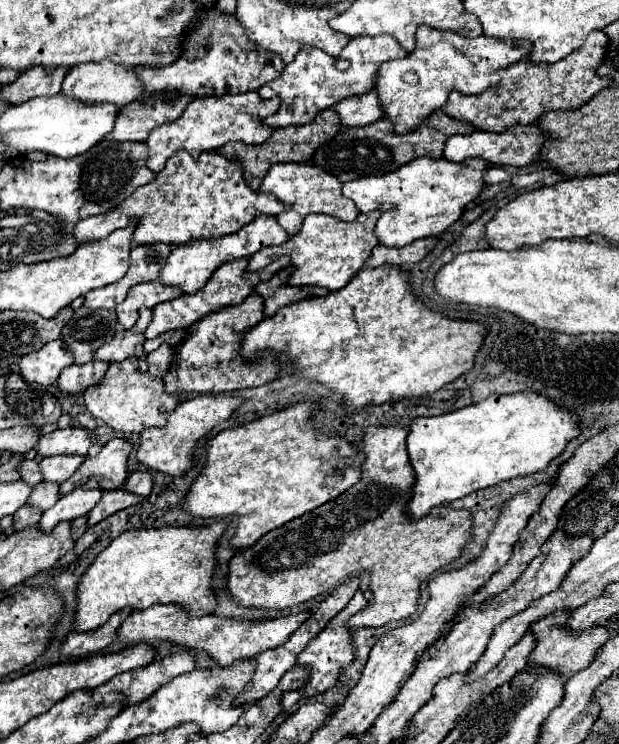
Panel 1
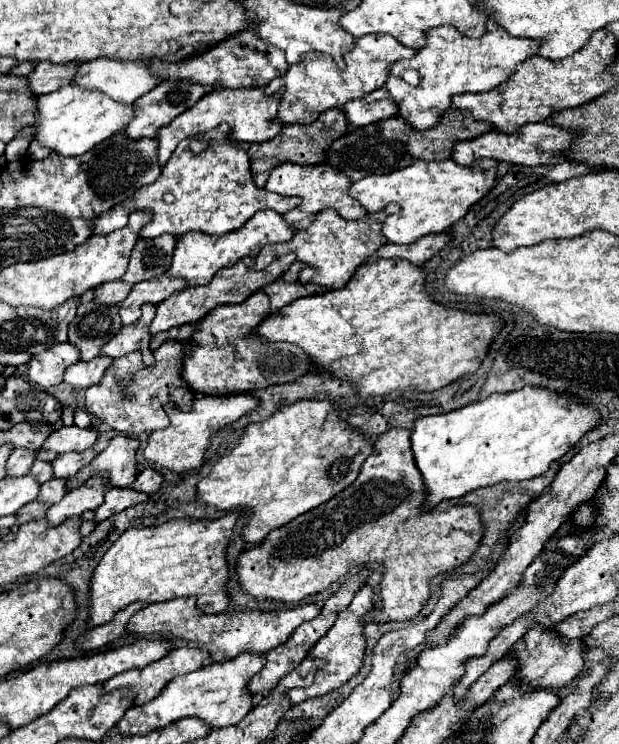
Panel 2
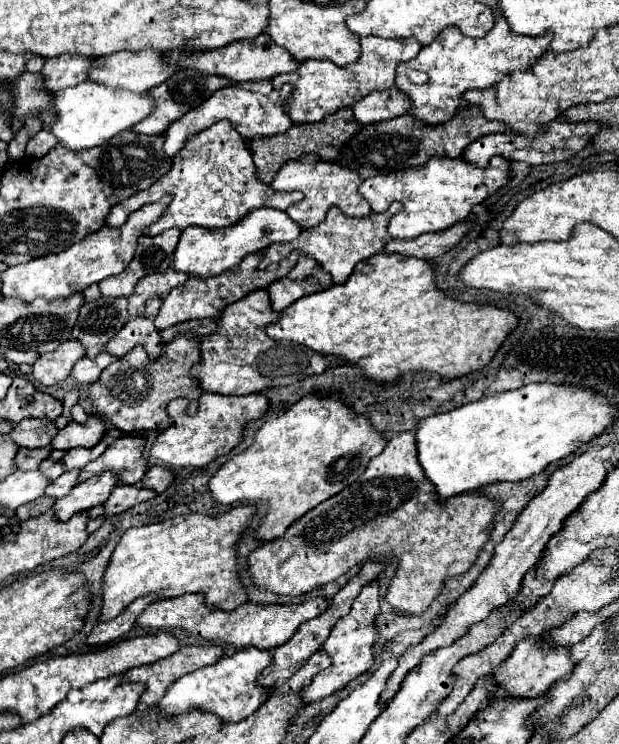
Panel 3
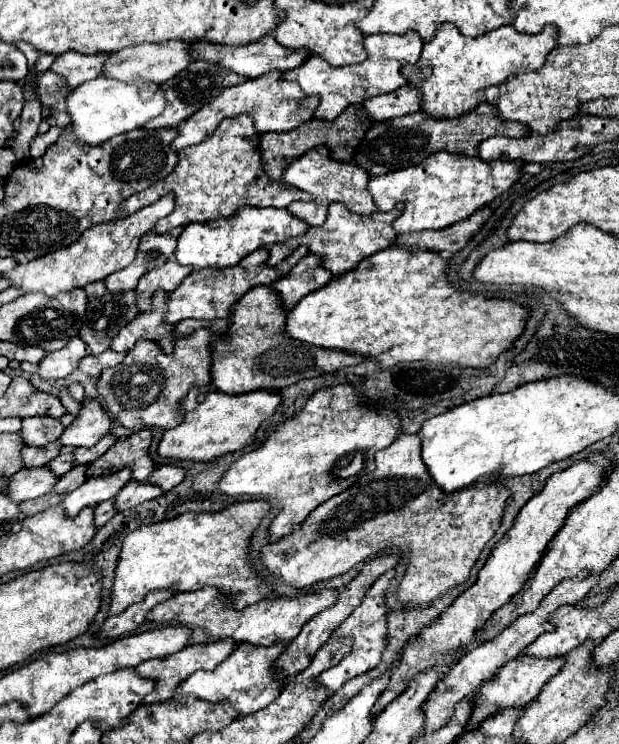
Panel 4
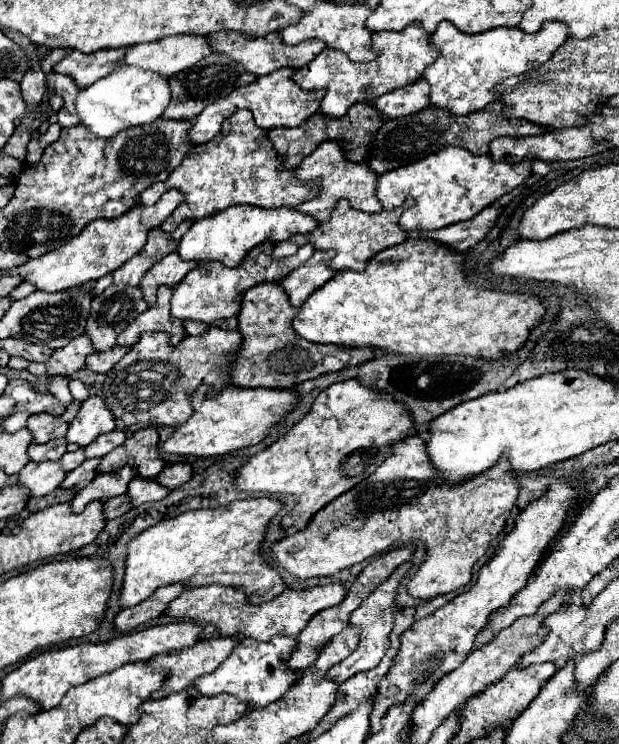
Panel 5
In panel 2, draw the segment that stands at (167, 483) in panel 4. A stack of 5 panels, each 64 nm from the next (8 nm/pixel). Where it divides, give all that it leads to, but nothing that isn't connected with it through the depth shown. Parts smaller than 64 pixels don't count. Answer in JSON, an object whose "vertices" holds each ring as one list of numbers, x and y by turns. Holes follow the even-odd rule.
{"vertices":[[142,470,138,474,138,478,134,480,132,488,138,490,138,492,156,494,160,490,160,486,162,486,162,480,164,480,164,476,158,470]]}

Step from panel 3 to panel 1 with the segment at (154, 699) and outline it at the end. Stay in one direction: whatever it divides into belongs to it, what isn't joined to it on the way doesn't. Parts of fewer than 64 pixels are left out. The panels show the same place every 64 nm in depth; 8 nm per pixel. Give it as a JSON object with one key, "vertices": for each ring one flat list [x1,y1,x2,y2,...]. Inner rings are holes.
{"vertices":[[176,652,170,654,166,658,160,658,152,664,148,664,146,668,138,668,134,670,134,680,130,684,130,688,124,690,126,696,126,704,140,704,144,700,148,700,162,684,170,682,172,678,184,674,184,672,192,672,196,668,196,658,190,652]]}

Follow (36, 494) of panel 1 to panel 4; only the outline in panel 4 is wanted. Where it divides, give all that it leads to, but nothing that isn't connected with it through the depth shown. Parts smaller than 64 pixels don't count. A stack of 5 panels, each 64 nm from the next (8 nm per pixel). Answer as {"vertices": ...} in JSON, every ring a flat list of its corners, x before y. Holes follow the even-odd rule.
{"vertices":[[86,464,86,466,74,466,68,474,60,476,58,484,54,486,54,492,58,492,58,494,68,494,68,492,80,488,80,486,86,482,86,470,88,470,88,464]]}

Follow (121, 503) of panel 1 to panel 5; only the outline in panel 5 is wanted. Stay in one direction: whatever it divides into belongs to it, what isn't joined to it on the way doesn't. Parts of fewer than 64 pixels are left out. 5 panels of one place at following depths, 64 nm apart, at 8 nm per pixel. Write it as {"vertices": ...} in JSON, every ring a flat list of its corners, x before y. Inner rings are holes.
{"vertices":[[136,476,130,484,128,484,128,496,130,496,130,504,132,506,140,506,144,502,156,502,162,500,170,490,160,486,156,480,150,478,140,478]]}

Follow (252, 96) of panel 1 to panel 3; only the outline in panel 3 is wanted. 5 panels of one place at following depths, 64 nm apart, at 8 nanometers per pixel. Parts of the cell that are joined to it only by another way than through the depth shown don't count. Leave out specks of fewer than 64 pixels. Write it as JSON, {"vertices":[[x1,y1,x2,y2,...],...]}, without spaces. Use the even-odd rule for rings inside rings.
{"vertices":[[260,80,260,82,254,82,254,84,252,82,240,82,240,84,226,86,226,88,218,90,212,98,208,98,200,108,194,108,192,112,184,114,180,120,176,120,172,124,172,128,168,128,164,152,172,158,178,150,184,148,188,138,196,136,198,132,210,128,214,122,220,122,220,120,230,120,236,126,236,130,242,136,248,136,248,138,282,134,294,124,290,120,288,112,284,110,284,104,286,104,288,96,292,94,292,90,294,90,292,84,284,84,280,90,276,90,272,86,272,80]]}

